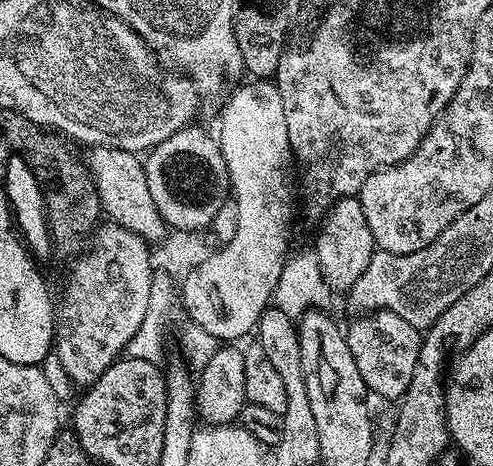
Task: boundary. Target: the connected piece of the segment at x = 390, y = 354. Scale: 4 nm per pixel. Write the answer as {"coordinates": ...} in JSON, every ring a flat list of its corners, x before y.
{"coordinates":[[374,310,361,313,360,318,346,326,346,337,350,356,354,356,354,364,358,364,366,388,378,392,393,400,403,398,406,388,410,388,410,379,414,377,416,351,420,349,422,337,421,327,402,320,389,310]]}

